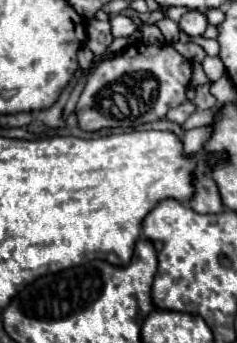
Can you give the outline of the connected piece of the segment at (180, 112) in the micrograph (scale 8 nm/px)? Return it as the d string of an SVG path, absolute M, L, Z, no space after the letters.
M184 102L184 104L180 104L178 108L172 108L172 110L166 114L166 120L174 122L174 124L182 124L192 112L194 112L194 106L192 106L190 102Z

